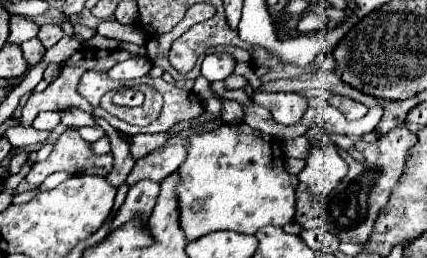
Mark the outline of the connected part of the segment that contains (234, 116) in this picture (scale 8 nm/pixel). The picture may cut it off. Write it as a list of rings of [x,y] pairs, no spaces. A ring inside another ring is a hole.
[[[220,98],[223,103],[221,119],[228,124],[242,122],[244,113],[241,105],[232,100]]]

